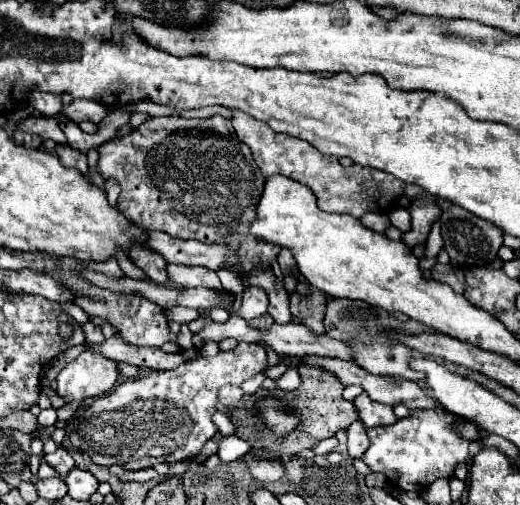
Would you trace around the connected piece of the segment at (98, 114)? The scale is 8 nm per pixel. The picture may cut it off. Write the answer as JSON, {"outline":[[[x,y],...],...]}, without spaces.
{"outline":[[[73,100],[71,104],[63,106],[61,116],[71,118],[73,122],[83,122],[83,120],[91,120],[95,124],[99,124],[105,116],[107,110],[103,104],[95,102],[95,100]]]}

